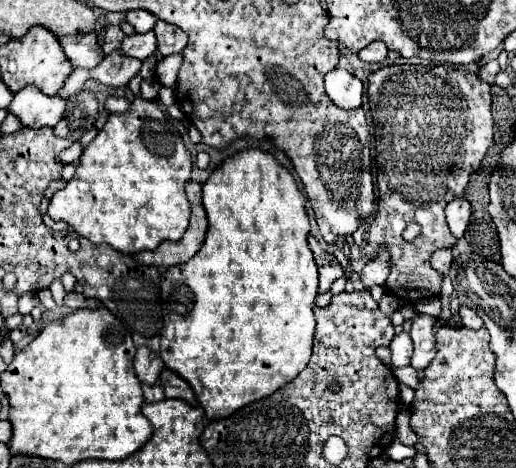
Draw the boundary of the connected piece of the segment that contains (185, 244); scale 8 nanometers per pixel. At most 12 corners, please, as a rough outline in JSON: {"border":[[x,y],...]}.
{"border":[[185,184],[191,202],[191,226],[183,240],[161,242],[135,258],[143,264],[169,268],[191,260],[203,246],[207,214],[201,184]]}

